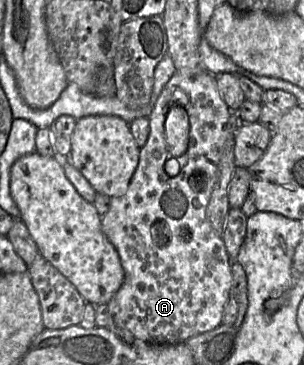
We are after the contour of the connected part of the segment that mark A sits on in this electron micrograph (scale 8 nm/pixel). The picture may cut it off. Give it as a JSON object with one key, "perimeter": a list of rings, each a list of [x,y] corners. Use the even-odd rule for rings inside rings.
{"perimeter":[[[177,71],[162,89],[156,103],[149,116],[149,135],[145,145],[140,148],[139,161],[136,170],[130,180],[127,191],[123,195],[111,197],[110,208],[107,213],[102,216],[101,227],[102,231],[117,250],[125,277],[122,286],[107,303],[108,307],[108,324],[107,328],[111,330],[123,343],[133,344],[136,342],[146,344],[178,344],[185,343],[188,339],[212,331],[222,325],[222,316],[224,306],[230,296],[230,287],[232,284],[231,263],[237,261],[237,256],[240,247],[245,239],[247,231],[247,217],[239,208],[230,208],[227,214],[226,226],[221,235],[212,228],[207,217],[207,205],[209,203],[212,190],[214,188],[219,161],[222,155],[222,147],[228,138],[231,138],[235,126],[235,119],[232,116],[232,111],[223,101],[218,89],[217,81],[214,75],[207,71],[199,73],[182,73]],[[174,105],[182,106],[189,118],[189,143],[187,151],[179,156],[172,156],[166,146],[164,123],[166,116]]]}

